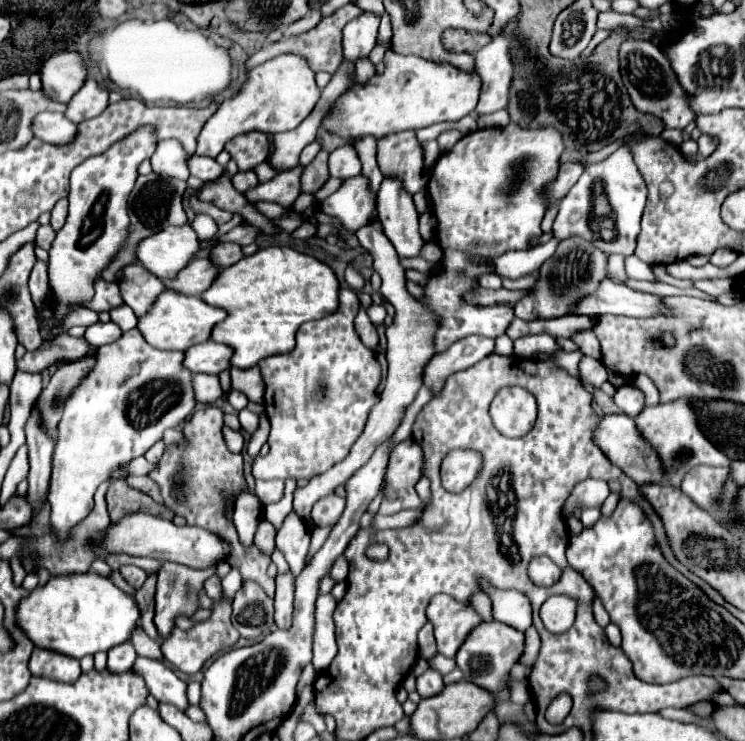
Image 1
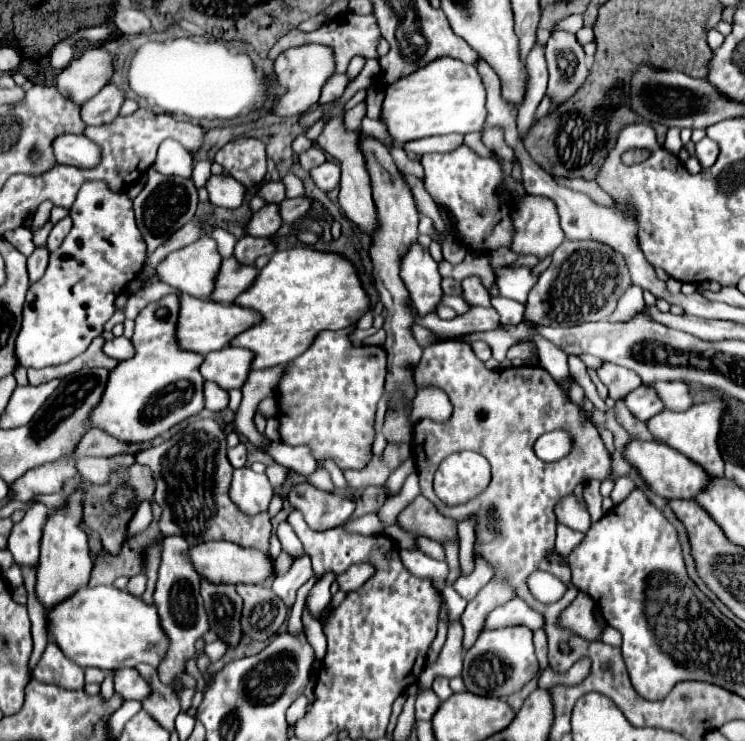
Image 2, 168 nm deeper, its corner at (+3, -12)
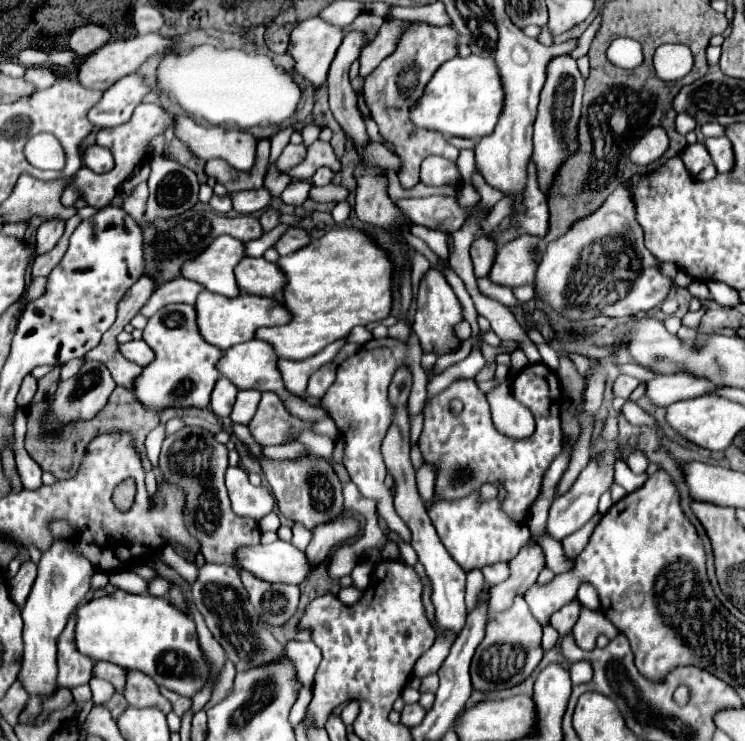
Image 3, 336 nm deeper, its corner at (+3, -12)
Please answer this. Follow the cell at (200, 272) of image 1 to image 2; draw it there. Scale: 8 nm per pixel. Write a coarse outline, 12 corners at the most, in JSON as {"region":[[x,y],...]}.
{"region":[[223,260],[211,298],[221,304],[255,282],[259,270]]}

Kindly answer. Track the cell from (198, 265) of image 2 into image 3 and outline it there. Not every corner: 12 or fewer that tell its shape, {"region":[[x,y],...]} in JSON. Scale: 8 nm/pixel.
{"region":[[219,236],[181,276],[213,294],[239,296],[233,268],[243,242]]}

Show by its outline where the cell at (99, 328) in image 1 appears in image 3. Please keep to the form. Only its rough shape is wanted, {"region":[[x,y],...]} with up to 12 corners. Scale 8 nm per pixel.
{"region":[[143,340],[119,344],[119,352],[139,366],[153,360],[153,350]]}

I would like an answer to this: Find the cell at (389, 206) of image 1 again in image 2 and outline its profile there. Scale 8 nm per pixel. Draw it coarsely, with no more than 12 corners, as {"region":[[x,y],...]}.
{"region":[[421,244],[403,256],[401,276],[417,314],[441,304],[437,262]]}

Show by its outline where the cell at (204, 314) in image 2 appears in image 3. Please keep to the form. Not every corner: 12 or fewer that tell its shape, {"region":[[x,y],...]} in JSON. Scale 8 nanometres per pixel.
{"region":[[203,290],[197,324],[203,340],[227,350],[261,326],[287,324],[275,298]]}

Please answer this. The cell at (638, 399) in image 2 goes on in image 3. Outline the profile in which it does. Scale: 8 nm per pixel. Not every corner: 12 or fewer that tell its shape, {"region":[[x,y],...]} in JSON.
{"region":[[691,374],[659,376],[645,384],[645,396],[667,408],[697,398],[715,386]]}

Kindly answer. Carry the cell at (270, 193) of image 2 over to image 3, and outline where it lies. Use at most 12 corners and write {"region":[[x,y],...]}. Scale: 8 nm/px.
{"region":[[293,180],[281,194],[291,206],[301,206],[307,200],[311,184]]}

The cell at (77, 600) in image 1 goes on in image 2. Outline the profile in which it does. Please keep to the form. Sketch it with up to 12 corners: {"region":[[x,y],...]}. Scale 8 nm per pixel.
{"region":[[115,586],[81,588],[47,618],[81,668],[157,668],[157,608]]}

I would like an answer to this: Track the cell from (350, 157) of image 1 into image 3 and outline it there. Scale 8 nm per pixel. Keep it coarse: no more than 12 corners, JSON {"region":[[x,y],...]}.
{"region":[[319,168],[313,176],[315,186],[331,184],[335,172]]}

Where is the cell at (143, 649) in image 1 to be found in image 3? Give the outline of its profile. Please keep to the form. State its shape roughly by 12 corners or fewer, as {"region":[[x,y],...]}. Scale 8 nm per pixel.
{"region":[[129,672],[123,696],[135,708],[171,712],[167,698],[143,672]]}

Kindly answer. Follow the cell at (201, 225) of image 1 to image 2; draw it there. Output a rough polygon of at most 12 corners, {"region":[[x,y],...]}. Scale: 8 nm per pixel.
{"region":[[223,228],[211,234],[223,258],[233,256],[239,238]]}

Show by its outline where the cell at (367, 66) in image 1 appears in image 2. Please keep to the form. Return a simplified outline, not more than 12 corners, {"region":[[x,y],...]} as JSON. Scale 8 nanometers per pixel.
{"region":[[361,102],[345,114],[345,128],[357,130],[367,106]]}

